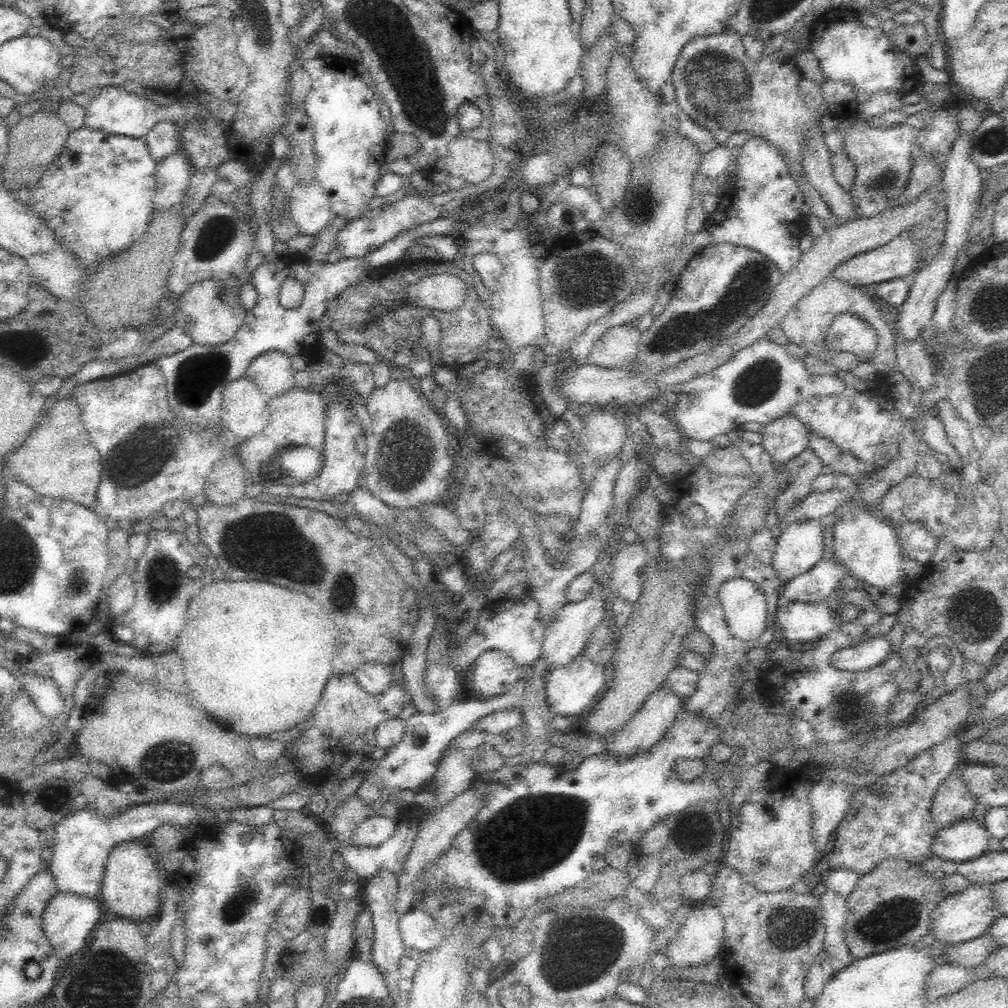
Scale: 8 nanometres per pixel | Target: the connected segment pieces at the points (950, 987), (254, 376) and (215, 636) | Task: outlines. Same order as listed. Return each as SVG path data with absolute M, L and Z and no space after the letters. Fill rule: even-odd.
M950 962L937 965L932 974L928 976L928 1000L958 992L971 984L978 973L964 966L954 965Z
M270 351L269 353L260 354L250 363L246 370L245 378L252 379L264 392L272 390L276 396L280 396L280 394L300 386L296 374L297 372L292 368L290 357L279 351Z
M260 580L212 582L192 597L185 618L186 624L172 645L176 648L171 649L182 658L186 684L196 704L210 712L222 728L242 730L240 734L250 737L292 735L310 719L334 672L332 654L336 644L336 626L314 598Z

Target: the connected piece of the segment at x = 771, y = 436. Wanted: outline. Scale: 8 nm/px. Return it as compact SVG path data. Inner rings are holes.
M793 414L764 426L761 445L779 468L808 448L810 431Z

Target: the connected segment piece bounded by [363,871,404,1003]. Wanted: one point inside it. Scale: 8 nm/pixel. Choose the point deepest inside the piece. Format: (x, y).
(380, 894)

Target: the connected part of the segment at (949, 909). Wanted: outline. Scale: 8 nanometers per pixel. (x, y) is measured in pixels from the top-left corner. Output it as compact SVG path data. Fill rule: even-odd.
M972 883L956 894L948 894L934 907L930 914L930 930L938 940L952 944L966 942L986 935L990 924L1000 915L998 909L994 907L992 891L985 885Z

